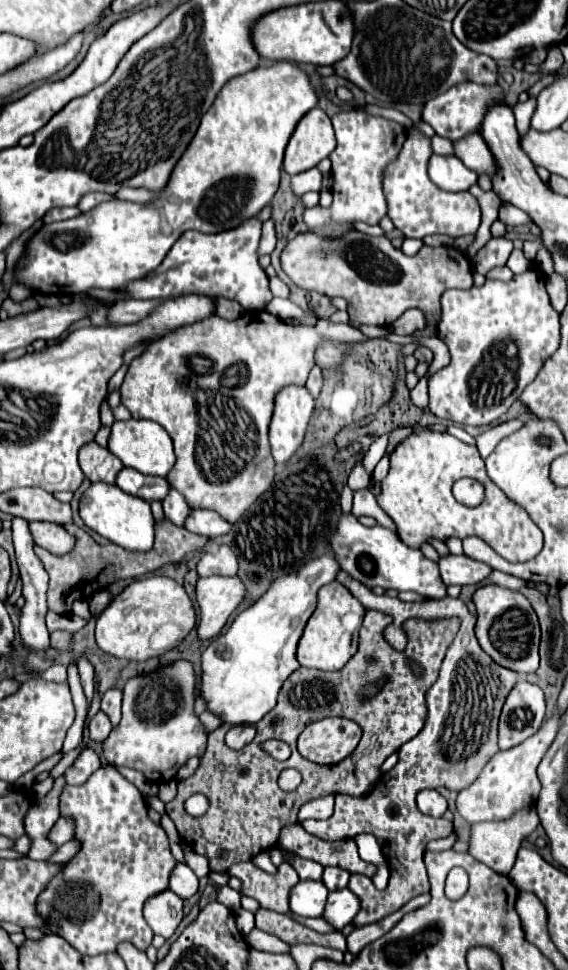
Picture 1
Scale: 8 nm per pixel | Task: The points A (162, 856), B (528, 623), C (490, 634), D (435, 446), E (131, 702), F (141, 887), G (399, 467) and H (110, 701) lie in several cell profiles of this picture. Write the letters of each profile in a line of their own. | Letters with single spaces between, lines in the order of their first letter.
A F
B C
D G
E
H

